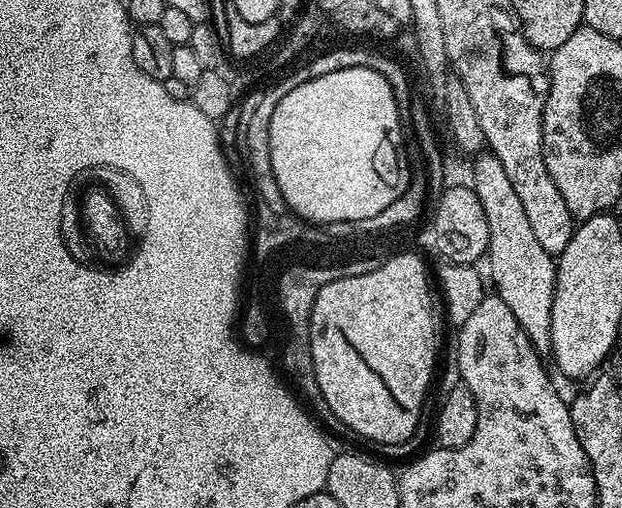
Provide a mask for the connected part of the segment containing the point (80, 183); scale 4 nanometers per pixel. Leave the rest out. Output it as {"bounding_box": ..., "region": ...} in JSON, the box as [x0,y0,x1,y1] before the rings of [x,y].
{"bounding_box":[51,163,151,275],"region":[[[89,163],[87,167],[79,167],[67,179],[67,187],[63,187],[59,223],[51,223],[51,227],[59,227],[59,243],[63,243],[67,259],[75,267],[83,267],[83,271],[95,271],[95,275],[119,275],[119,271],[127,271],[139,259],[139,251],[147,243],[147,231],[151,231],[151,203],[145,198],[147,191],[139,191],[143,183],[138,183],[135,175],[126,175],[122,182],[125,190],[137,193],[138,205],[128,211],[111,211],[111,178],[116,175],[111,168],[96,168]]]}

